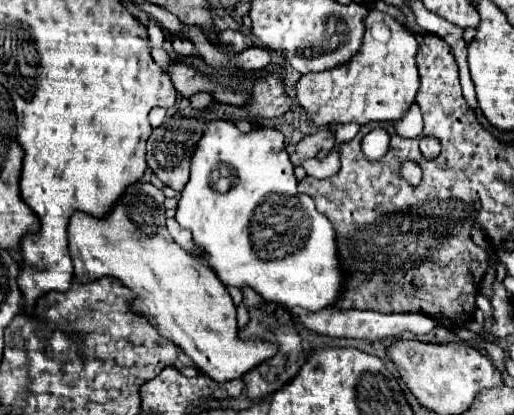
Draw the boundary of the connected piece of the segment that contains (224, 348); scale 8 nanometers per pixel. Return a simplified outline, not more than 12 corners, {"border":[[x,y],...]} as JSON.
{"border":[[135,181],[75,211],[75,281],[119,279],[131,309],[215,381],[271,357],[237,337],[227,287],[171,241]]}

